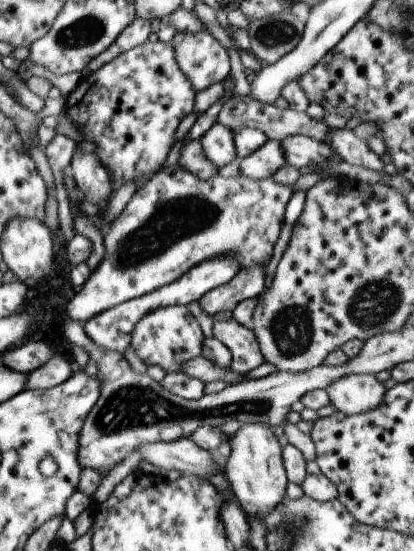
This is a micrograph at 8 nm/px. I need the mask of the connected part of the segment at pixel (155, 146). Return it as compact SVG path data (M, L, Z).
M160 41L146 42L118 57L115 57L114 60L105 63L102 67L99 67L96 71L92 73L82 75L79 79L77 87L72 90L71 93L65 98L65 106L61 118L64 117L64 114L75 124L84 140L92 141L96 144L95 152L93 153L99 160L100 163L107 169L111 179L113 180L114 185L120 187L122 184L127 184L132 182L138 188L142 187L158 170L164 168L164 163L166 163L166 158L170 155L170 150L172 149L174 141L174 133L180 122L184 117L190 115L193 112L195 95L197 93L193 90L192 84L180 67L176 63L175 51L170 43L163 43Z

